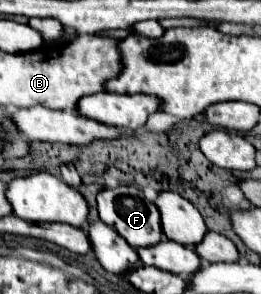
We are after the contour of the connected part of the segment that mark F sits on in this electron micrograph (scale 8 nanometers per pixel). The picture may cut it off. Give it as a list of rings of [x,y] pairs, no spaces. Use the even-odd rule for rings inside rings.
[[[119,185],[115,189],[103,189],[97,195],[99,205],[99,219],[113,227],[131,247],[149,247],[159,243],[161,239],[161,221],[157,207],[145,199],[141,189],[135,189],[133,185]]]

